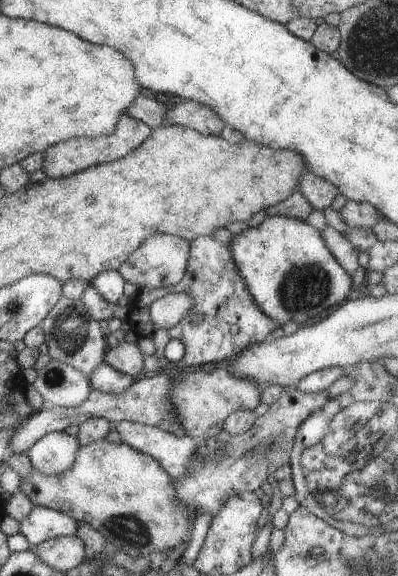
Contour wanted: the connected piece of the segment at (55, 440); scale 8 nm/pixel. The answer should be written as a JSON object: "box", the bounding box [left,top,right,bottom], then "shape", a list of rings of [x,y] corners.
{"box":[26,431,81,476],"shape":[[[55,431],[39,438],[26,455],[30,458],[33,469],[49,476],[61,476],[73,466],[79,448],[81,444],[77,437],[65,431]]]}

